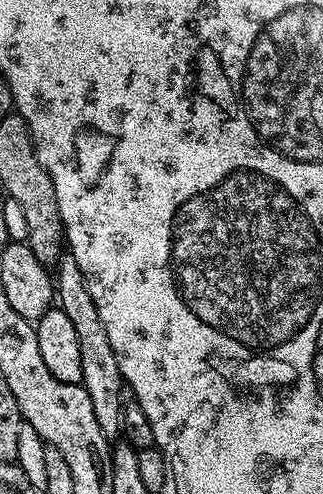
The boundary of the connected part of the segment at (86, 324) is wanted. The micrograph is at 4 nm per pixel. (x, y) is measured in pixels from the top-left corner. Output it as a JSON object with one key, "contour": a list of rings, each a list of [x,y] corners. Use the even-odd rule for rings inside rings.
{"contour":[[[66,255],[57,262],[56,268],[57,308],[62,309],[64,315],[68,315],[68,320],[80,338],[81,386],[88,391],[88,399],[92,399],[92,411],[96,411],[96,423],[100,423],[100,431],[104,431],[108,439],[117,438],[122,432],[124,404],[124,382],[120,375],[120,363],[116,363],[112,343],[108,343],[104,323],[100,323],[100,311],[96,311],[96,303],[92,303],[92,295],[88,291],[80,267],[74,262],[73,257]]]}

